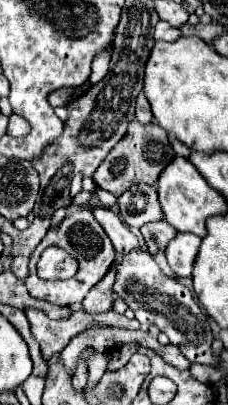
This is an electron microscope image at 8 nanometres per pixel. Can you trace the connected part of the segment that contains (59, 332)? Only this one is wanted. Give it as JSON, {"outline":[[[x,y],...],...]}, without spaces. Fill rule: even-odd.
{"outline":[[[25,308],[23,312],[29,320],[31,334],[35,336],[35,340],[41,346],[43,358],[61,352],[75,334],[79,334],[91,326],[109,326],[109,328],[127,328],[127,330],[139,328],[139,322],[135,318],[127,320],[123,314],[117,314],[113,310],[97,314],[79,310],[67,320],[49,320],[43,310],[35,310],[35,308]]]}

